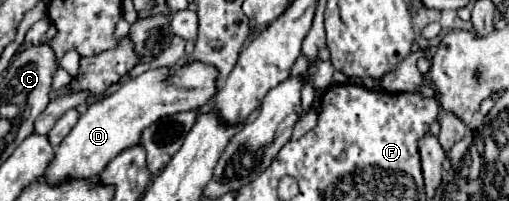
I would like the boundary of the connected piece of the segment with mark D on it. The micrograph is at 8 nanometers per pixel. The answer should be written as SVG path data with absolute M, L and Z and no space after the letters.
M184 61L172 67L150 69L126 83L120 83L120 87L108 97L88 105L76 127L56 149L56 157L44 173L44 181L56 185L68 179L96 177L118 153L138 145L142 131L154 121L182 111L200 109L216 91L218 69L214 69L214 65L202 65L202 61Z

